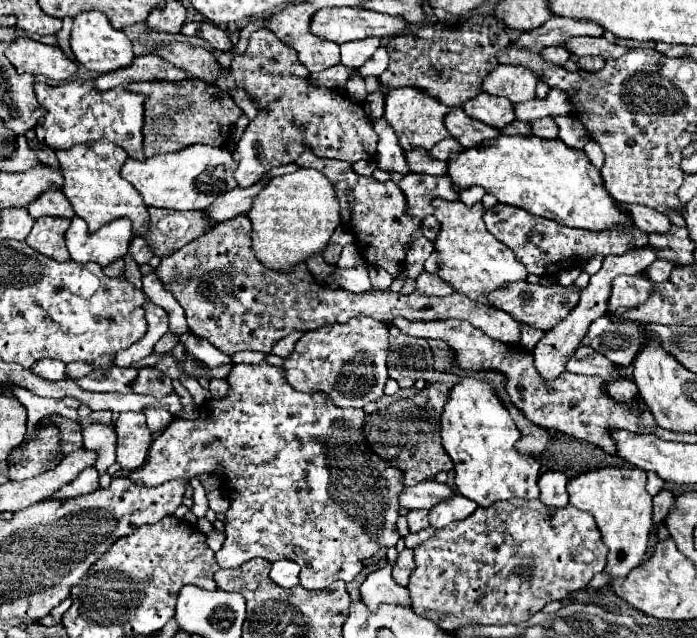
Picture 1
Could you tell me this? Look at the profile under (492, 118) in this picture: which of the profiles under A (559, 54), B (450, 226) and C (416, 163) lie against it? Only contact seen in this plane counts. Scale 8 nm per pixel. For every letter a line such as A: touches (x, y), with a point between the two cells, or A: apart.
A: apart
B: apart
C: apart

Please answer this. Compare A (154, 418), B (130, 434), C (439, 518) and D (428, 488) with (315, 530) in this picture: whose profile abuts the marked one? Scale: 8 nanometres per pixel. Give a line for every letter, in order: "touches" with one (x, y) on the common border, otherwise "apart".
A: touches (167, 425)
B: touches (145, 459)
C: apart
D: touches (397, 498)

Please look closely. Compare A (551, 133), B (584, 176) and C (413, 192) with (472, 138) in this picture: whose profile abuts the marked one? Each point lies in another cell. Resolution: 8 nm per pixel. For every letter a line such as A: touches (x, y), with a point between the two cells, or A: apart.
A: apart
B: touches (481, 143)
C: apart

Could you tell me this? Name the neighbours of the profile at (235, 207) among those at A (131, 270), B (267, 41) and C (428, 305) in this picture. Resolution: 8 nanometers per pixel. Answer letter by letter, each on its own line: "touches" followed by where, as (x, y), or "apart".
A: apart
B: touches (248, 186)
C: touches (232, 218)

